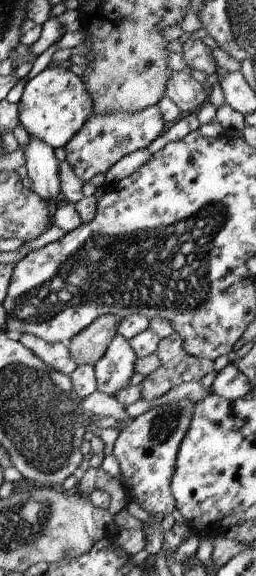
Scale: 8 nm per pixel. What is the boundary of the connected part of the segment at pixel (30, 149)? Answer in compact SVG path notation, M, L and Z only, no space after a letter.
M29 136L22 151L27 177L31 181L31 191L47 202L50 198L59 199L60 183L57 171L59 161L55 159L53 148L45 142Z

